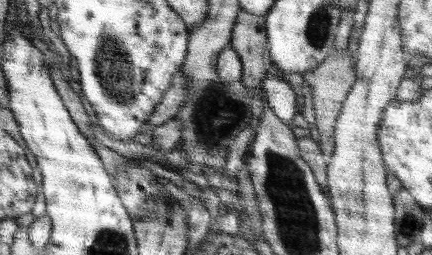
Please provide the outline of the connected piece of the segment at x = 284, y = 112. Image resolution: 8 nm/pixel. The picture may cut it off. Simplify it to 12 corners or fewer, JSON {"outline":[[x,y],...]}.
{"outline":[[268,74],[260,85],[280,121],[296,115],[296,98],[284,79]]}

